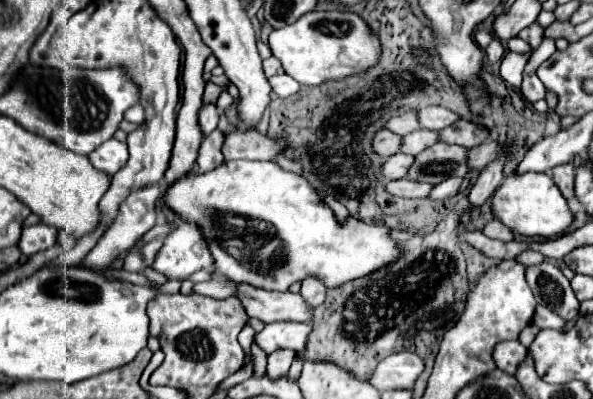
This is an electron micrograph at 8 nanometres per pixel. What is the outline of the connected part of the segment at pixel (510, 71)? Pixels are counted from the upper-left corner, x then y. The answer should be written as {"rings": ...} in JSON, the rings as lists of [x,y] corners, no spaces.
{"rings":[[[508,50],[508,52],[504,54],[504,60],[502,60],[502,64],[500,64],[500,76],[504,78],[504,82],[506,82],[508,86],[520,88],[520,84],[522,84],[522,74],[524,74],[524,68],[526,68],[530,56],[532,56],[532,52],[520,54],[520,52],[512,52],[512,50]]]}

